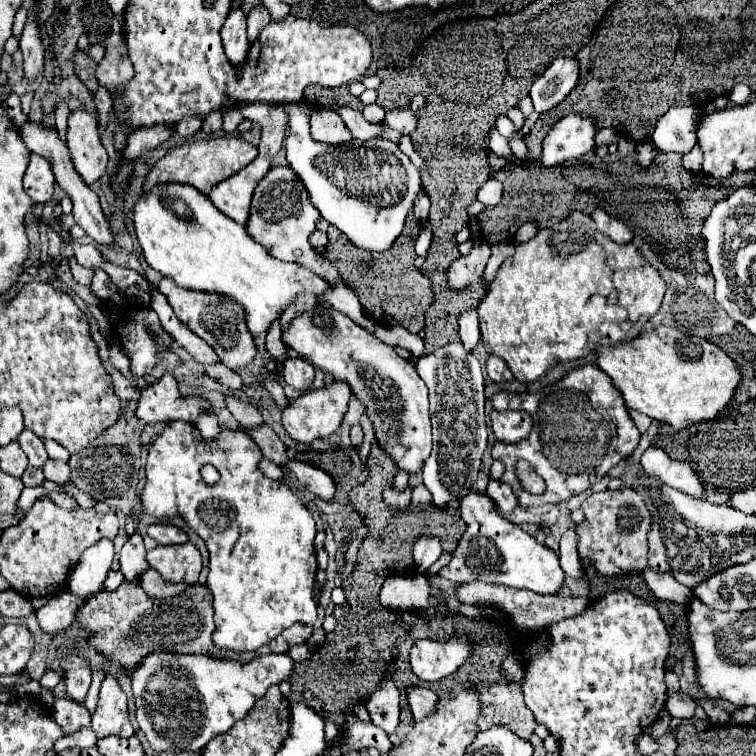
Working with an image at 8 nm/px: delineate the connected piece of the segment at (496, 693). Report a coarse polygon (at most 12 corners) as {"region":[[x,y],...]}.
{"region":[[517,682],[481,686],[481,730],[523,740],[537,722]]}

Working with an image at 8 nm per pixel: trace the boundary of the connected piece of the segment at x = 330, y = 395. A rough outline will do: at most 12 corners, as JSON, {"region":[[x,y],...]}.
{"region":[[349,384],[312,389],[282,413],[292,438],[310,445],[343,422]]}

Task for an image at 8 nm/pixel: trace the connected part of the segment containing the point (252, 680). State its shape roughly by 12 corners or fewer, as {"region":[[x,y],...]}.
{"region":[[147,654],[131,676],[157,752],[201,750],[289,680],[247,664]]}

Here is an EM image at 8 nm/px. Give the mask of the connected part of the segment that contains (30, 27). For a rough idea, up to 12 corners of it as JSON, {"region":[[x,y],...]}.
{"region":[[35,14],[21,34],[23,70],[35,80],[43,68],[43,44]]}

